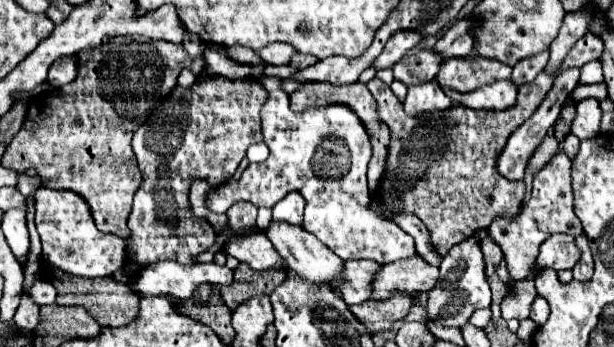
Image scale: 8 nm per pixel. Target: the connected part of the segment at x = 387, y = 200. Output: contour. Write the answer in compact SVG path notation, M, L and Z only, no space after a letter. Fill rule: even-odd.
M545 71L537 75L533 83L521 85L517 93L517 103L505 111L477 111L469 109L465 105L453 105L447 111L435 113L435 115L419 115L411 117L403 111L403 103L393 95L389 85L385 85L379 77L371 79L367 83L367 89L371 91L375 103L377 103L377 113L381 121L391 129L391 145L389 145L389 157L387 165L383 171L383 179L377 187L377 193L371 197L371 207L385 219L393 219L399 213L413 213L417 215L429 235L431 235L431 245L437 255L445 255L453 245L461 243L463 239L475 235L475 231L485 229L491 225L491 221L499 215L515 215L519 211L519 203L523 203L525 197L525 183L511 183L503 179L495 171L495 155L503 149L503 143L507 143L509 135L533 115L533 111L539 107L539 103L545 99L547 91L551 89L553 81L557 75L547 75Z

